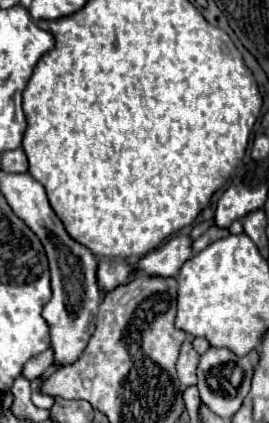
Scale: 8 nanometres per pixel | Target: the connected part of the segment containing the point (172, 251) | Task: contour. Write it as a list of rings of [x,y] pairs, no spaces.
[[[177,234],[161,248],[149,252],[139,264],[137,272],[149,276],[177,276],[179,268],[193,256],[193,240],[189,234]]]

